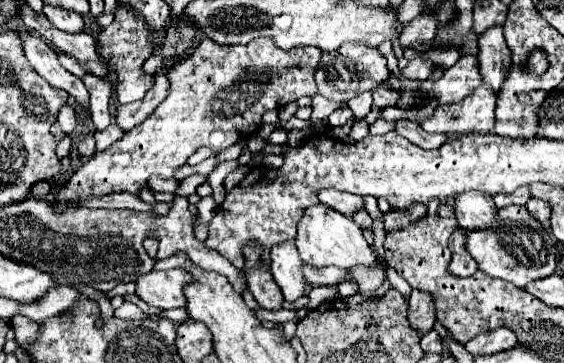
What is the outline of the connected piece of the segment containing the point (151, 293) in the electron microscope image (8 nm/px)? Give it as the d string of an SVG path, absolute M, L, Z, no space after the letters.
M182 268L174 270L152 270L146 276L136 280L136 296L140 296L148 306L156 308L184 308L186 296L182 292L184 284L190 282L190 276Z

